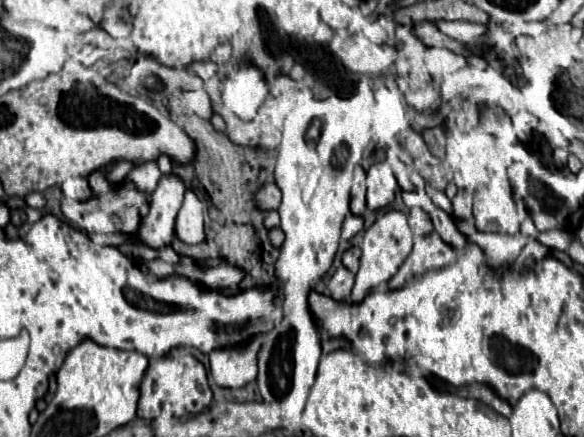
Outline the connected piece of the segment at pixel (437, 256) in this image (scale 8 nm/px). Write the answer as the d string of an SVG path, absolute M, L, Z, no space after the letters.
M429 233L427 237L417 237L413 253L401 265L399 273L389 281L391 289L399 289L409 283L409 275L421 275L431 269L449 265L455 259L455 249L445 243L439 233Z

